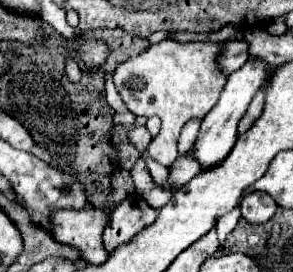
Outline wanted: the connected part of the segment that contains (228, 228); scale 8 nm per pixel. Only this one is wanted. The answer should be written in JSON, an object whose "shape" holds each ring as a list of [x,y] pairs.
{"shape":[[[236,208],[234,212],[230,212],[230,214],[224,214],[224,218],[220,218],[220,220],[216,222],[216,234],[218,234],[218,240],[220,240],[220,244],[224,244],[226,236],[228,236],[228,234],[234,230],[234,226],[236,226],[238,218],[240,218],[240,210]]]}

